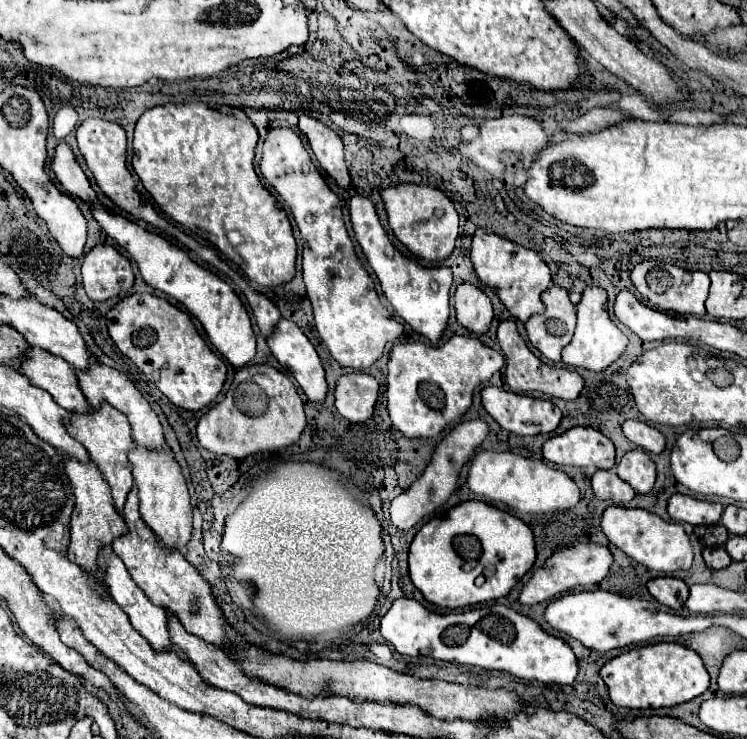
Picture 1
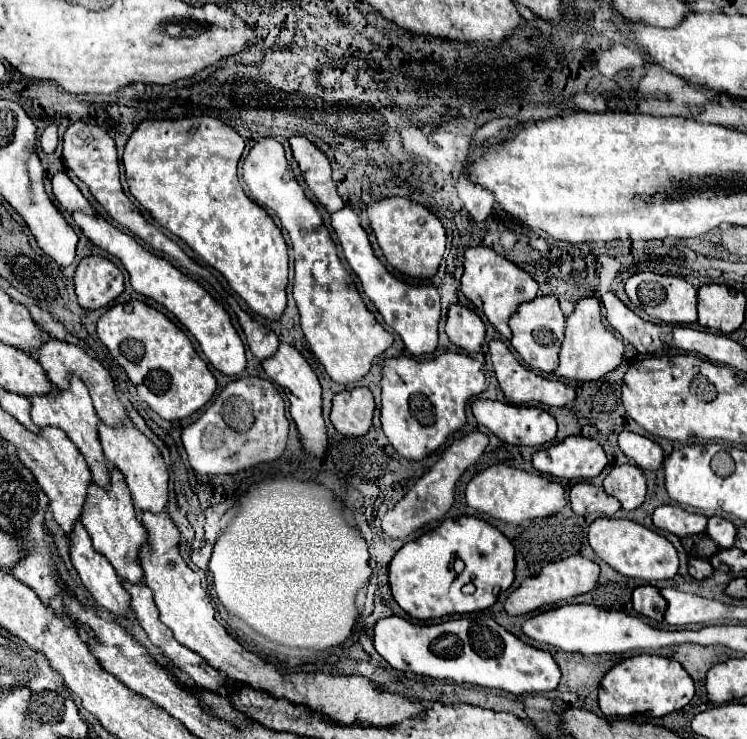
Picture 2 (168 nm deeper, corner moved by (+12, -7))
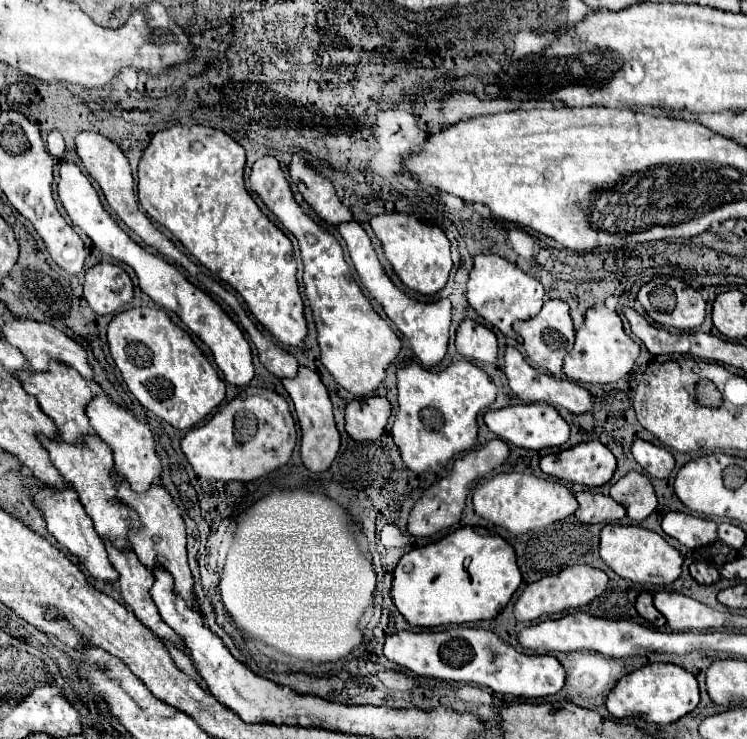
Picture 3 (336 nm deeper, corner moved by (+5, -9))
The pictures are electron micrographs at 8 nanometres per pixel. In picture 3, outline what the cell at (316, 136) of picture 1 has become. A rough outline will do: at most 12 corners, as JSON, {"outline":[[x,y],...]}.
{"outline":[[303,155],[289,173],[305,201],[329,225],[351,221],[329,179]]}

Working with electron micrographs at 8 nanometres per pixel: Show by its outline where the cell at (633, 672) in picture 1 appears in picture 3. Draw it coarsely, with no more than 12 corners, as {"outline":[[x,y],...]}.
{"outline":[[649,663],[617,681],[613,717],[673,723],[699,703],[693,673]]}

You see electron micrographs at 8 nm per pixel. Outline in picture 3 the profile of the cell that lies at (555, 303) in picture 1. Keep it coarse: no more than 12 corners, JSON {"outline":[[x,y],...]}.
{"outline":[[547,299],[513,331],[527,357],[559,375],[575,333],[569,305]]}

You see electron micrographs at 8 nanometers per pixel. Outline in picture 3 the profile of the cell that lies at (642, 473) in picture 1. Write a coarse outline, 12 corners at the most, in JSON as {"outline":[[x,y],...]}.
{"outline":[[627,473],[609,495],[643,521],[657,507],[643,473]]}

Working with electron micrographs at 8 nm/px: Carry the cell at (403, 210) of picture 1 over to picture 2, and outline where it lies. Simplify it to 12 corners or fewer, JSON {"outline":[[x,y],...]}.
{"outline":[[404,197],[368,205],[386,261],[416,279],[436,275],[446,231]]}

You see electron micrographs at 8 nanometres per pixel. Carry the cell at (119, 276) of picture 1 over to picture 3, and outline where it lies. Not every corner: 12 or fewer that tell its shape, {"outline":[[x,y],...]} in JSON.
{"outline":[[101,261],[85,273],[83,293],[97,315],[133,299],[121,265]]}

